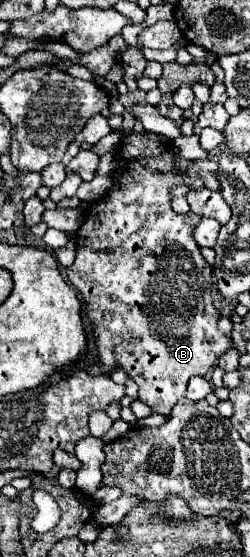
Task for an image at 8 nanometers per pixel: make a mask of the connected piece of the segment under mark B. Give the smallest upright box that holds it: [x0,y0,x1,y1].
[65,132,231,418]

